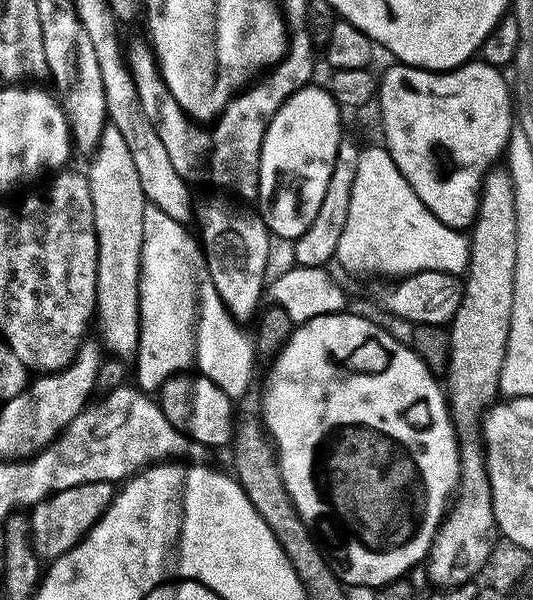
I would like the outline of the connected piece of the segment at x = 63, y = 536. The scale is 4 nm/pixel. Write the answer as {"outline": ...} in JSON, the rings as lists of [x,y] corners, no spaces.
{"outline":[[[93,482],[85,486],[73,486],[35,505],[29,517],[32,542],[40,561],[54,562],[69,554],[69,550],[77,547],[95,529],[99,519],[107,513],[109,506],[115,501],[116,495],[116,485]]]}

